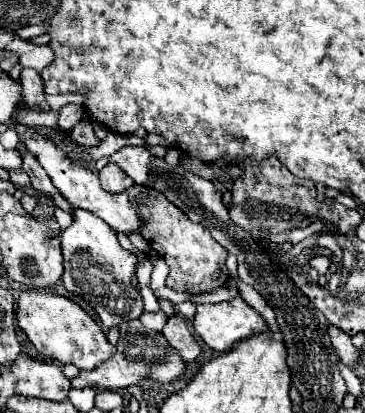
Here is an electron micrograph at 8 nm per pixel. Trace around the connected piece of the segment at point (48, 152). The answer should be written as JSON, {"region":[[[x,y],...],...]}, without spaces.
{"region":[[[16,127],[20,139],[26,143],[28,151],[32,151],[36,155],[36,159],[40,161],[40,165],[46,169],[48,177],[52,179],[54,187],[62,193],[62,197],[72,205],[72,207],[78,207],[78,209],[84,209],[84,211],[90,211],[94,215],[98,215],[106,225],[110,225],[110,229],[114,233],[140,233],[142,227],[144,227],[144,221],[142,217],[136,213],[136,209],[130,205],[130,199],[126,193],[120,193],[120,195],[112,195],[112,193],[106,193],[102,187],[100,187],[100,181],[98,181],[98,175],[88,171],[86,167],[80,167],[76,163],[72,163],[52,141],[44,139],[42,135],[38,135],[34,129],[28,129],[28,127]]]}

